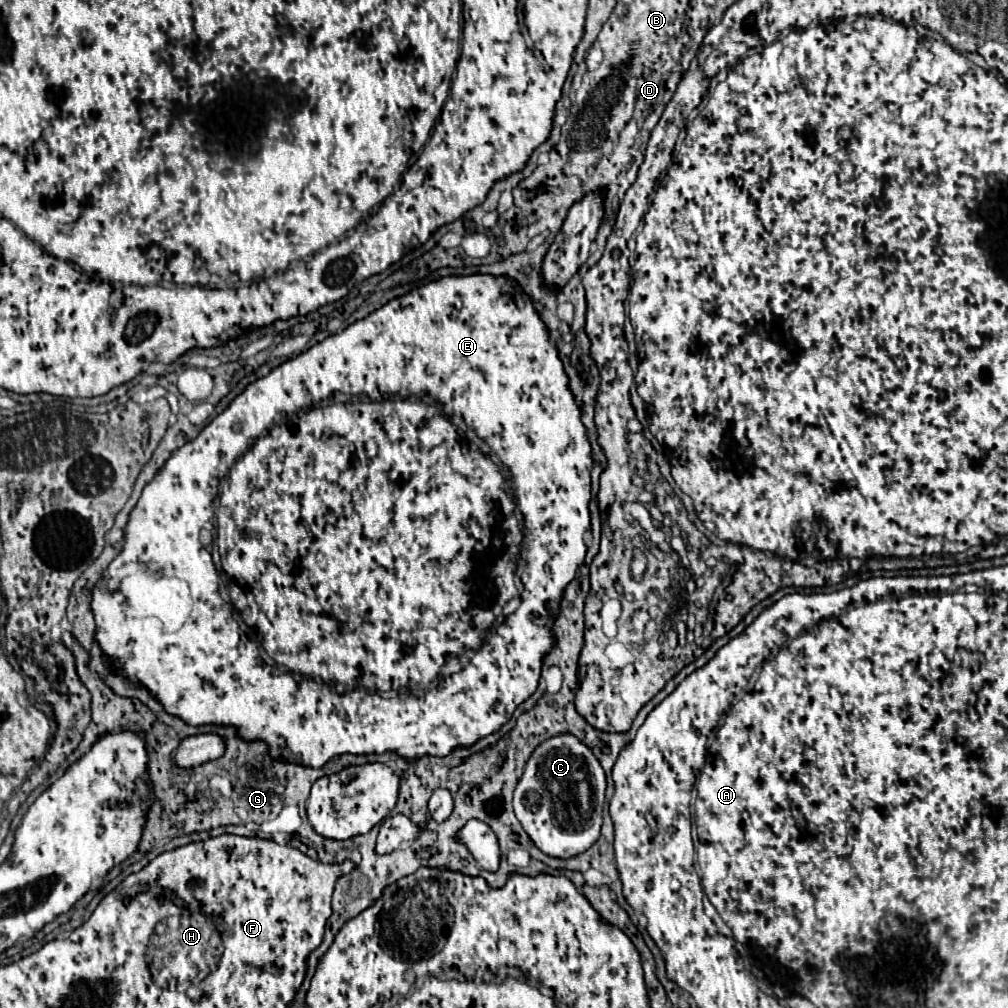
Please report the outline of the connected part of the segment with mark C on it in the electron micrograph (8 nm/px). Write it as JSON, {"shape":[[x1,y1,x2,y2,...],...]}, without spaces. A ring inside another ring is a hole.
{"shape":[[553,735,539,743,513,793,515,817,531,841,551,857,573,857,589,849,601,831,605,801,605,771,593,751,575,735]]}

